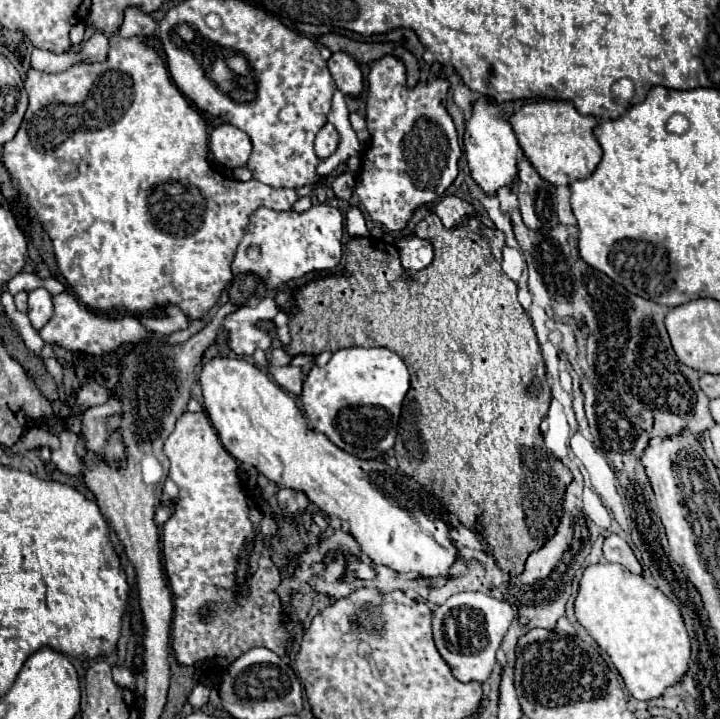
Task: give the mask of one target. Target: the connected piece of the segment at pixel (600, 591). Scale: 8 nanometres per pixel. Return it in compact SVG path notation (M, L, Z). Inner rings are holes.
M599 562L583 572L579 594L575 598L575 616L581 626L595 638L595 642L609 654L613 666L623 676L625 688L637 700L661 698L665 688L681 682L691 660L691 640L685 630L685 622L679 606L669 600L661 590L649 586L643 576L629 572L625 566Z

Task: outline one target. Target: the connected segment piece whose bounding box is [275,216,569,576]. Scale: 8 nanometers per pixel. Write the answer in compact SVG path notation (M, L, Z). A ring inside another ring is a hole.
M429 216L425 218L427 222L427 228L431 234L429 240L433 244L433 250L435 250L435 258L433 258L433 264L427 268L427 270L421 270L419 274L415 274L413 282L403 282L403 268L399 266L399 252L395 250L393 244L385 242L385 240L379 240L379 238L373 238L373 236L367 236L367 238L353 238L347 242L347 250L345 250L345 270L349 272L347 280L349 280L349 288L331 288L329 290L329 306L331 308L325 308L325 312L317 312L315 318L299 318L295 314L289 312L291 308L291 294L281 290L277 292L277 304L291 316L289 320L289 334L291 334L291 342L287 346L287 354L291 356L297 356L297 354L311 354L311 356L317 356L325 350L329 352L335 352L335 350L341 350L341 348L351 348L351 346L363 346L363 348L371 348L371 346L383 346L383 348L389 348L391 352L395 352L397 356L403 358L403 362L407 364L409 368L409 374L411 374L411 388L407 392L407 398L403 402L403 410L401 410L401 420L399 420L399 428L397 428L397 442L393 446L395 450L395 458L399 462L399 468L415 478L417 482L423 482L435 496L439 496L445 506L451 510L451 514L455 514L463 526L467 528L475 528L481 526L481 532L479 532L479 538L481 538L481 544L485 548L485 552L489 556L495 558L497 566L509 574L509 576L519 576L523 570L525 570L525 562L529 558L531 552L539 550L551 536L555 536L557 532L557 526L559 526L559 520L563 516L563 498L565 498L565 490L569 486L569 470L567 466L561 464L559 458L555 458L547 448L545 448L545 442L543 442L543 436L541 436L541 430L539 430L539 424L541 420L547 416L547 410L549 410L549 404L551 404L551 392L549 392L549 384L547 384L547 376L545 376L545 364L543 364L543 356L541 356L541 348L539 348L539 342L537 342L537 336L535 336L535 330L533 330L533 324L531 324L531 318L527 316L527 312L523 310L523 306L517 302L517 284L513 280L509 280L501 268L501 260L503 260L503 254L501 250L505 248L505 236L503 232L499 232L497 228L487 228L481 224L479 218L467 218L463 222L463 226L459 226L459 230L447 230L437 216ZM463 336L465 340L473 342L473 346L477 348L477 352L481 354L473 354L471 348L465 350L465 344L463 344Z

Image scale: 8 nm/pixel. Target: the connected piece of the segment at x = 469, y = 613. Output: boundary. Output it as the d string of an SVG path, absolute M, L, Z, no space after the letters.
M463 592L451 596L433 612L433 638L439 654L451 666L459 682L485 682L495 668L495 652L499 650L515 614L505 600L479 592Z

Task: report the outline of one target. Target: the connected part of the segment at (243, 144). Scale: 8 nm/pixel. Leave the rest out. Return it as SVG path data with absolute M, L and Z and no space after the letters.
M221 124L215 128L209 146L215 160L229 170L245 166L251 156L251 138L231 124Z

